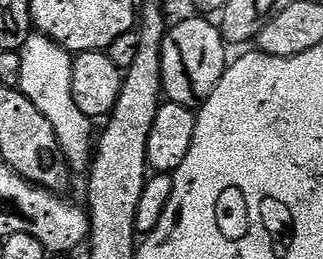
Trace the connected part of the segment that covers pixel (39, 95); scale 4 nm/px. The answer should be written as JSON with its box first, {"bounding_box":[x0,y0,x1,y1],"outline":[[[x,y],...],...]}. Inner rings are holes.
{"bounding_box":[20,34,94,173],"outline":[[[33,34],[26,42],[22,58],[22,74],[20,75],[20,91],[54,126],[54,134],[58,138],[58,146],[66,158],[69,169],[73,173],[87,173],[90,168],[90,157],[94,152],[94,132],[92,136],[93,117],[82,114],[78,106],[74,106],[72,93],[72,62],[73,53],[68,52],[62,45],[56,44],[49,36]]]}

